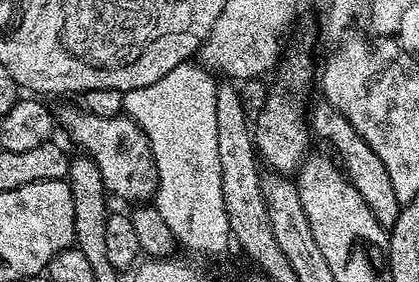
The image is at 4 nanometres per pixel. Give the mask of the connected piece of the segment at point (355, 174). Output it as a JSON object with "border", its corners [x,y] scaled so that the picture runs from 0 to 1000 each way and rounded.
{"border":[[[761,362],[759,372],[742,379],[735,397],[735,450],[752,486],[759,482],[788,525],[826,525],[826,582],[821,567],[821,606],[833,624],[835,642],[859,674],[859,702],[878,716],[878,745],[897,759],[897,787],[907,787],[914,809],[928,816],[940,805],[945,773],[959,755],[959,723],[945,702],[945,684],[936,677],[936,645],[926,631],[926,603],[916,603],[916,574],[897,560],[897,546],[850,475],[840,433],[811,404],[790,369]]]}

